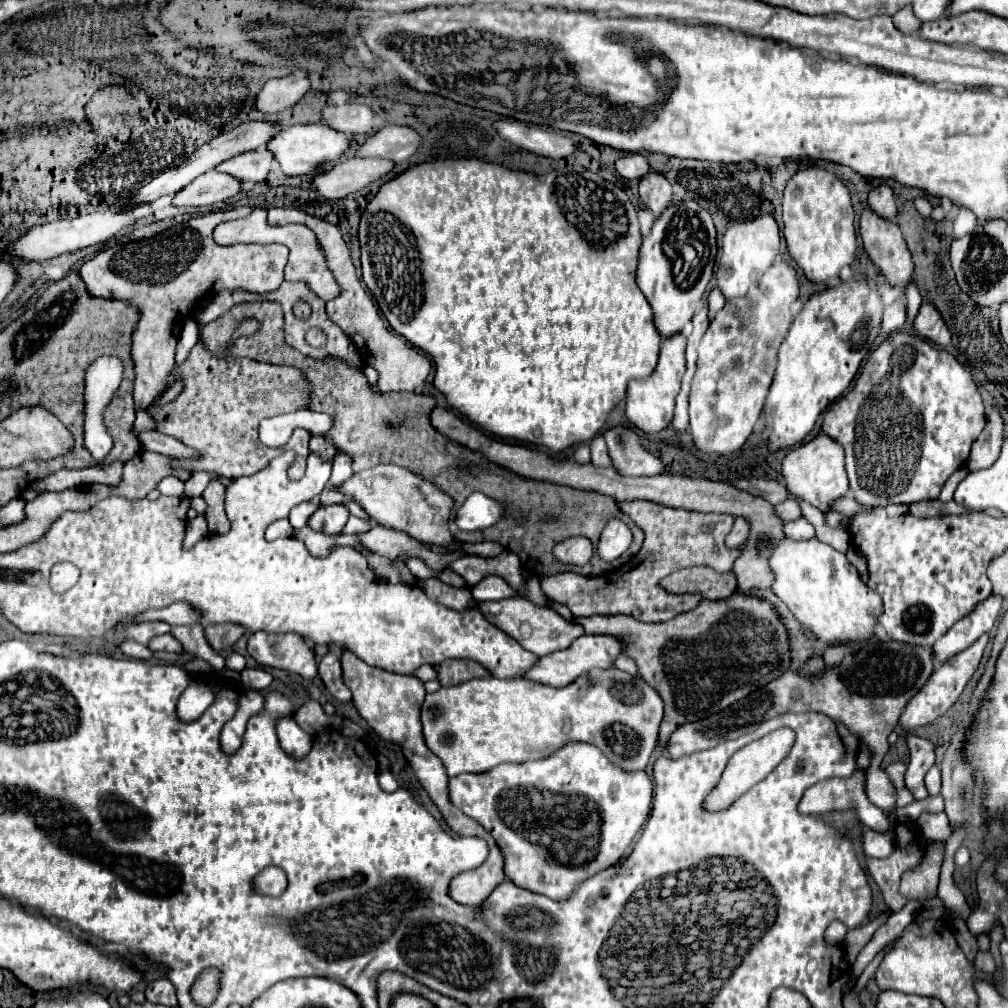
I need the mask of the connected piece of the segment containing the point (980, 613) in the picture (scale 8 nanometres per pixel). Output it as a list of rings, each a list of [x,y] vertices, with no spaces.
[[[990,596],[988,600],[980,602],[980,606],[976,606],[976,610],[972,610],[972,614],[964,616],[960,622],[956,622],[956,626],[952,626],[952,630],[948,630],[948,634],[932,646],[934,664],[940,666],[950,656],[954,656],[954,654],[962,652],[964,648],[968,648],[970,644],[974,644],[984,632],[992,632],[1000,606],[1002,606],[1000,598]]]

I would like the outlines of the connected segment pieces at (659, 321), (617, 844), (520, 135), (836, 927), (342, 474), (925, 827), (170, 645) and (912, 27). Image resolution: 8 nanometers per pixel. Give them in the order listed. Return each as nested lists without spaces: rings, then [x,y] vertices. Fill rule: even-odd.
[[[696,202],[668,206],[654,222],[652,234],[644,238],[638,264],[638,286],[654,312],[654,326],[662,338],[680,334],[692,320],[712,278],[716,260],[716,230],[712,216]]]
[[[566,742],[556,754],[536,762],[500,764],[488,774],[458,774],[450,778],[450,800],[492,834],[506,860],[506,878],[530,892],[564,900],[582,880],[622,858],[650,814],[652,780],[644,770],[626,772],[620,766],[612,766],[596,746]]]
[[[510,118],[496,120],[492,124],[492,128],[498,132],[498,136],[504,142],[514,144],[514,146],[528,150],[532,154],[538,154],[538,156],[560,160],[560,158],[566,158],[572,152],[576,152],[572,138],[568,138],[560,130],[548,130],[548,128],[542,128],[536,124],[526,124],[526,122],[518,122],[518,120],[510,120]]]
[[[832,922],[832,924],[826,928],[824,938],[826,938],[826,942],[828,942],[828,944],[838,946],[838,944],[840,944],[840,940],[846,936],[846,932],[848,932],[848,928],[846,928],[842,922]]]
[[[338,450],[334,456],[334,466],[332,466],[332,476],[330,476],[330,484],[332,486],[340,486],[348,476],[352,476],[352,456]]]
[[[944,811],[922,814],[917,820],[917,824],[920,834],[926,840],[942,840],[942,842],[946,842],[950,838],[950,834],[952,834],[948,816]]]
[[[156,636],[156,638],[150,640],[148,648],[154,650],[154,652],[158,652],[158,650],[166,650],[166,652],[182,652],[180,642],[178,642],[176,638],[172,638],[172,636]]]
[[[902,8],[902,10],[898,10],[894,16],[892,16],[892,20],[894,20],[894,26],[902,32],[902,34],[916,34],[918,32],[918,28],[920,28],[920,20],[912,14],[912,8]]]

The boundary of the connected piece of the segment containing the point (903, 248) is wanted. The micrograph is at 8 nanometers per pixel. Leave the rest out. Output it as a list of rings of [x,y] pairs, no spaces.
[[[864,210],[862,218],[860,218],[860,236],[862,236],[862,242],[864,242],[864,250],[868,252],[874,266],[878,266],[882,276],[890,282],[890,286],[906,288],[910,282],[914,282],[912,254],[910,254],[910,250],[908,250],[908,246],[902,238],[902,232],[900,232],[896,222],[884,220],[884,218],[872,214],[872,210]]]

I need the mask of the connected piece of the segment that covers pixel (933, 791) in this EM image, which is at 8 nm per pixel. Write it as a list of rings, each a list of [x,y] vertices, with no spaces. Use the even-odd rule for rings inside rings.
[[[932,766],[930,772],[926,774],[926,788],[928,788],[930,796],[940,794],[940,770],[938,770],[938,766]]]

